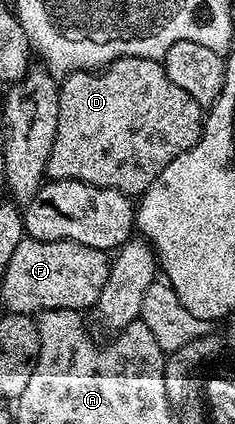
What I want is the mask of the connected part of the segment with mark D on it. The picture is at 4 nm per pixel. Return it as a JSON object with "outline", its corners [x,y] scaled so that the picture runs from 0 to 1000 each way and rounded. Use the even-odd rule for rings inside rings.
{"outline":[[[519,134],[447,163],[289,172],[260,184],[247,215],[255,271],[238,337],[204,366],[196,415],[217,427],[340,425],[417,443],[485,443],[515,458],[600,460],[766,366],[796,361],[860,316],[868,257],[800,215],[732,196],[685,142]]]}

